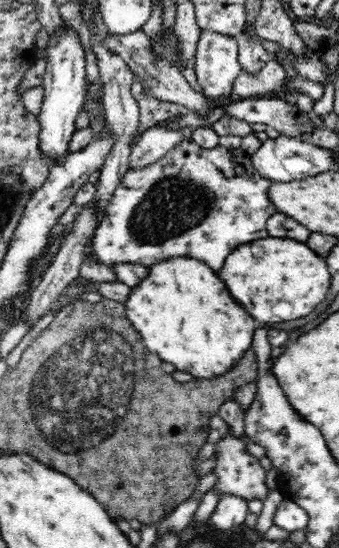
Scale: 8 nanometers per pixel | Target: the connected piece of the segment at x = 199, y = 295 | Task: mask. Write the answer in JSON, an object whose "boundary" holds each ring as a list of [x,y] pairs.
{"boundary":[[[169,257],[169,259],[163,259],[163,261],[155,263],[155,265],[151,265],[148,268],[147,278],[144,278],[135,288],[131,288],[131,293],[129,293],[129,297],[124,303],[127,318],[139,332],[148,351],[159,356],[162,361],[173,363],[177,371],[185,371],[185,373],[192,375],[194,379],[213,379],[213,377],[219,377],[219,375],[231,371],[243,356],[243,353],[251,349],[252,339],[254,338],[253,331],[257,329],[257,325],[261,325],[253,317],[249,317],[249,313],[243,307],[239,307],[239,303],[229,295],[227,287],[223,285],[223,281],[221,281],[220,277],[217,277],[217,273],[215,273],[214,269],[211,269],[211,266],[204,261],[191,259],[190,257]]]}

